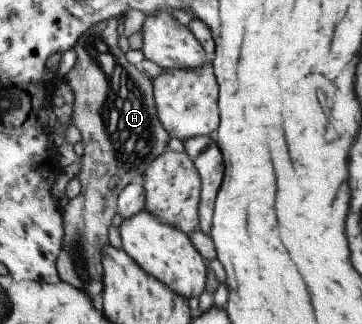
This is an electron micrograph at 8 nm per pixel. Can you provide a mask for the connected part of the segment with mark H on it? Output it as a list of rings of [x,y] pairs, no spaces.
[[[111,17],[98,22],[76,40],[73,47],[76,62],[64,77],[64,82],[73,95],[73,114],[69,124],[80,133],[84,152],[79,160],[80,171],[76,177],[80,193],[75,198],[68,199],[60,209],[64,246],[58,254],[55,270],[59,281],[79,289],[94,308],[100,308],[102,303],[101,252],[107,244],[107,231],[115,214],[118,194],[129,184],[129,180],[141,176],[145,166],[168,149],[167,142],[170,139],[155,114],[152,80],[139,66],[130,65],[117,46],[116,27],[119,21],[119,18]]]

